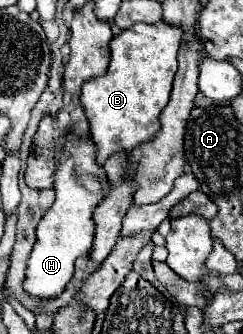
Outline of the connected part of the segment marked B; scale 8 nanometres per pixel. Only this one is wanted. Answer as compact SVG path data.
M138 22L122 30L110 42L110 64L104 76L96 76L82 86L82 106L90 122L90 134L98 144L98 160L106 162L114 152L134 150L150 142L162 128L160 112L170 102L172 80L178 70L178 46L182 30L166 22Z

